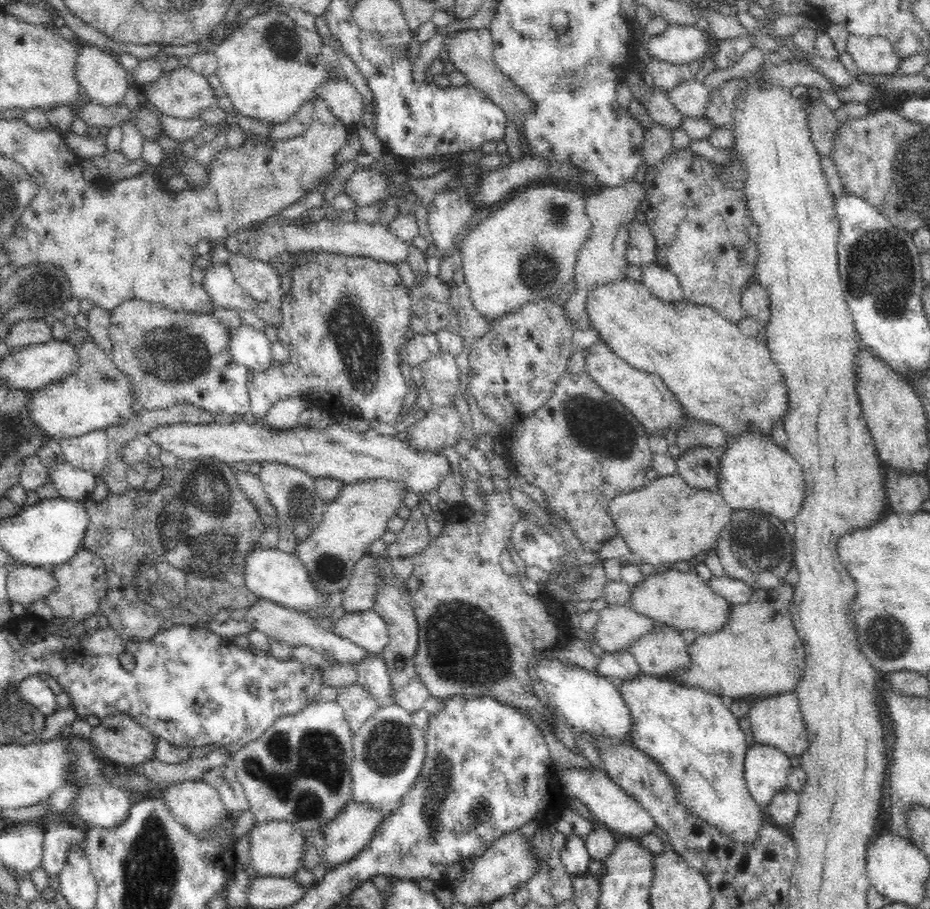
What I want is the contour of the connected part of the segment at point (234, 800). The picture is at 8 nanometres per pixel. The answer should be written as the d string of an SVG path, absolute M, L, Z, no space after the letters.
M230 764L211 768L203 774L203 779L220 791L227 812L240 814L252 810L252 803L248 800L245 788Z

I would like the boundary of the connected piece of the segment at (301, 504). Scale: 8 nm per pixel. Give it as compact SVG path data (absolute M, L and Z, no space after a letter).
M263 463L259 477L276 511L275 517L280 518L280 522L292 532L298 544L310 539L324 522L324 513L328 504L318 492L315 478L299 468L278 463Z

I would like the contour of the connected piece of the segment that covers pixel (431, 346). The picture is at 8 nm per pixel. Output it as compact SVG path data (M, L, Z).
M435 334L409 335L398 350L396 362L398 368L399 362L404 362L410 368L421 368L431 356L440 351Z

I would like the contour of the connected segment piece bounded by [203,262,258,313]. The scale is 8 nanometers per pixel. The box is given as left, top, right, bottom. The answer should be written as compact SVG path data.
M212 262L204 273L203 285L218 307L246 313L256 310L258 300L238 284L228 264Z

